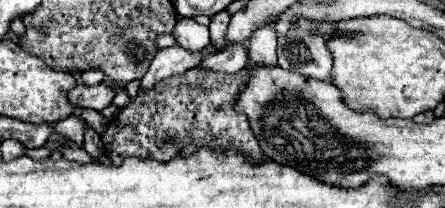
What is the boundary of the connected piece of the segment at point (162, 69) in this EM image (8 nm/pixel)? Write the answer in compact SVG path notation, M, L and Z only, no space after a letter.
M211 44L205 48L205 52L197 52L197 56L193 56L193 52L187 52L181 46L159 50L155 54L151 66L147 68L145 76L141 78L141 88L143 90L151 90L159 80L165 80L165 78L171 78L171 76L179 76L179 74L191 70L193 66L199 64L201 56L205 56L209 52L217 52L217 50Z

